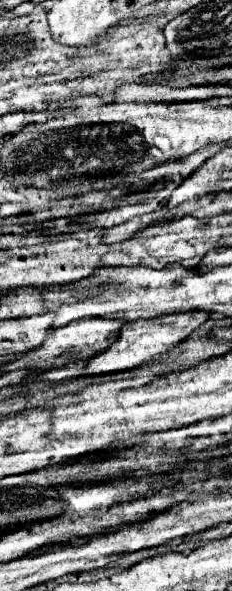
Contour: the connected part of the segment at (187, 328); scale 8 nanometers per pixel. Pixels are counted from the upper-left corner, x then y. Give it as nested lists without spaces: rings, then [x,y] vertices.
[[[189,311],[185,313],[173,313],[173,315],[159,315],[153,319],[137,319],[137,321],[127,321],[123,323],[119,337],[113,341],[111,347],[107,347],[103,353],[97,353],[87,361],[87,367],[99,367],[99,373],[85,375],[85,377],[95,377],[97,381],[113,381],[121,379],[123,371],[129,371],[133,367],[145,365],[149,361],[155,361],[161,353],[171,351],[179,341],[189,337],[201,323],[210,318],[205,311]]]

